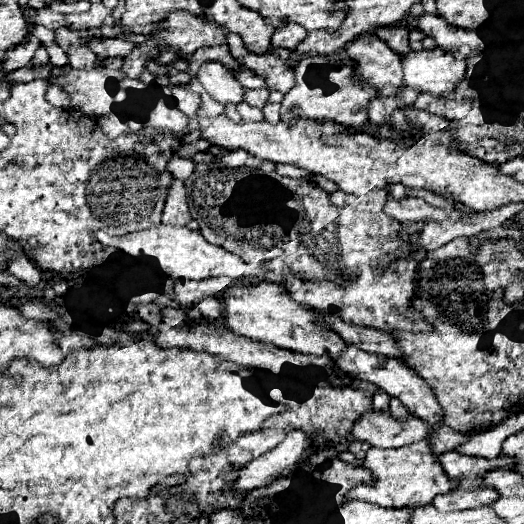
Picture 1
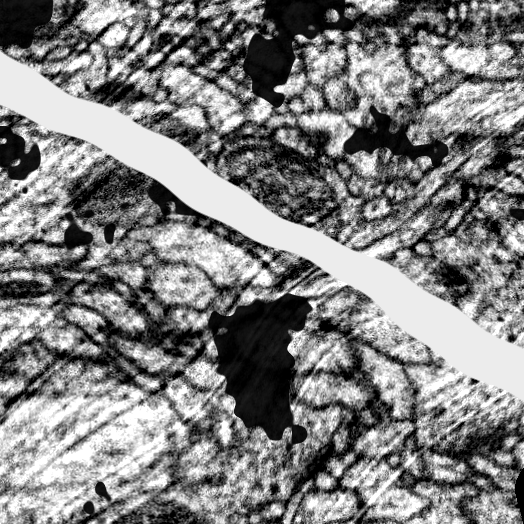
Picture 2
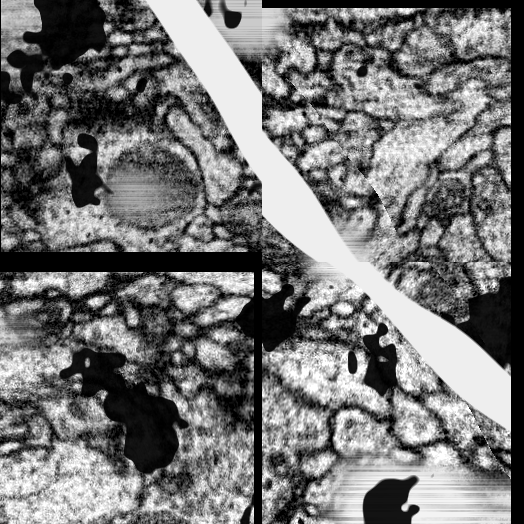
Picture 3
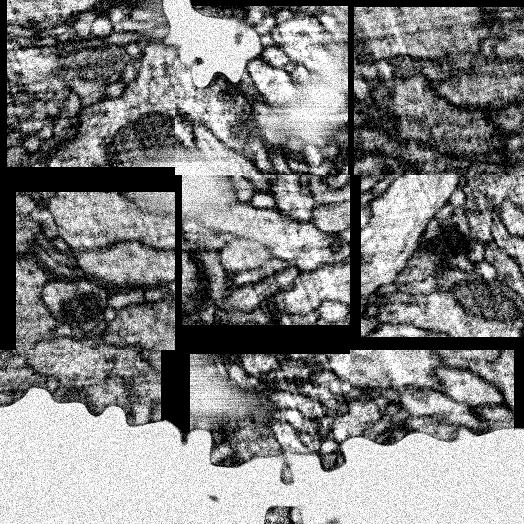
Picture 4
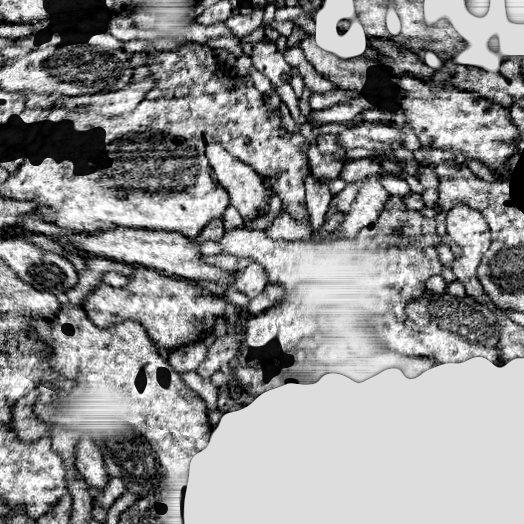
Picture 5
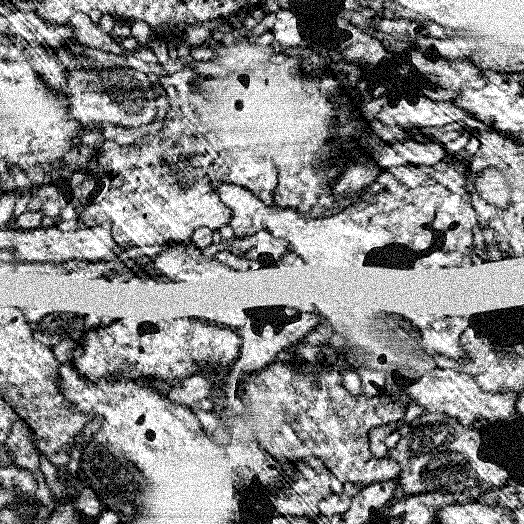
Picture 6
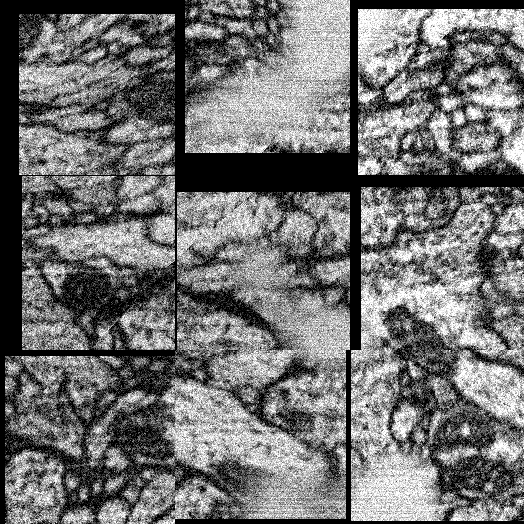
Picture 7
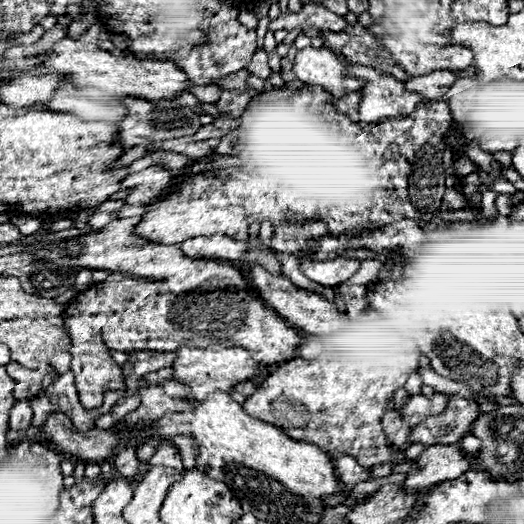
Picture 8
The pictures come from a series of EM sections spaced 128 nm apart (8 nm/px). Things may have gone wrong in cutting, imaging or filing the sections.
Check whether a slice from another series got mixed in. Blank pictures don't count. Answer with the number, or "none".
none

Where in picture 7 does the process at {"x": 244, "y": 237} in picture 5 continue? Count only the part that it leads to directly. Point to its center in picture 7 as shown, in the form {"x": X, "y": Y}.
{"x": 423, "y": 289}

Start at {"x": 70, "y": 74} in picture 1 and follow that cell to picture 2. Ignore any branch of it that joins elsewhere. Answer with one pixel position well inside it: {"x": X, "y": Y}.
{"x": 190, "y": 89}

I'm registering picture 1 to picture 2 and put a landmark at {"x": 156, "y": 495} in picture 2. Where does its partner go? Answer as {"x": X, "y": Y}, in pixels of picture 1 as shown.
{"x": 176, "y": 461}

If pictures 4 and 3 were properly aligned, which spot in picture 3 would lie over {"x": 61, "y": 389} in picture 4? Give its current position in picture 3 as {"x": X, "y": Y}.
{"x": 75, "y": 425}

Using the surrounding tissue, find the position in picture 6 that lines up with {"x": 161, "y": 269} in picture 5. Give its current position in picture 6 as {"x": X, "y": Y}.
{"x": 154, "y": 273}

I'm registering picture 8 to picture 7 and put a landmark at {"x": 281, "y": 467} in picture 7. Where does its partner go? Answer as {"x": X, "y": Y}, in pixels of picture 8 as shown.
{"x": 271, "y": 465}

